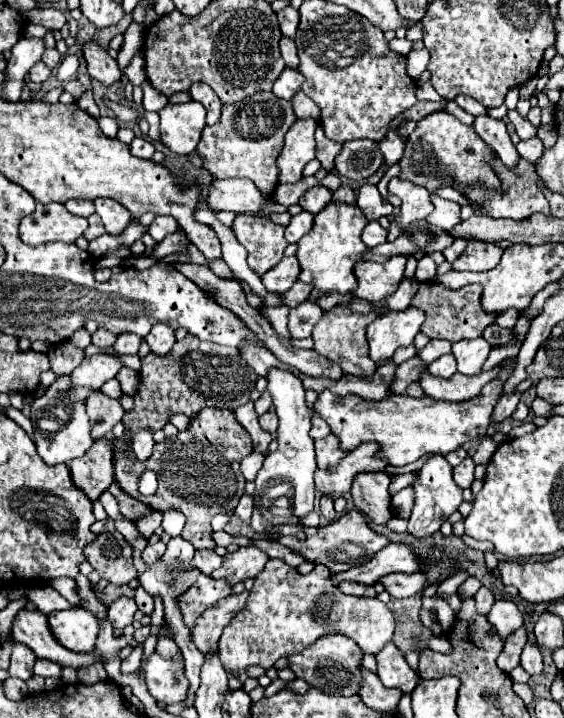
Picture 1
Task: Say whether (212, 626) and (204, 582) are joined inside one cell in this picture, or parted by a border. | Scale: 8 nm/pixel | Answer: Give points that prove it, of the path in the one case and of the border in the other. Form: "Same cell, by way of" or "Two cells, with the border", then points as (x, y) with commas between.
Two cells, with the border (190, 628), (194, 626), (197, 619), (208, 608), (215, 606), (219, 599), (224, 599), (230, 595)

